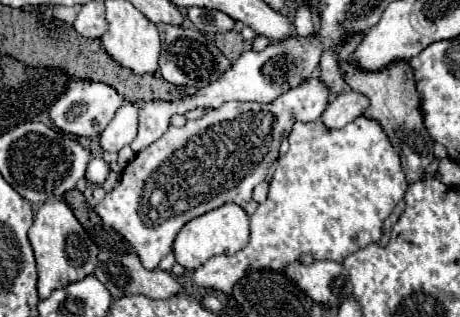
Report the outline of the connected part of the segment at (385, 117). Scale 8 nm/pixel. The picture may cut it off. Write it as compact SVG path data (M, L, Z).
M357 34L353 36L347 44L339 46L337 48L337 54L339 54L339 62L341 62L341 68L343 68L343 76L345 76L345 82L357 90L357 92L363 92L365 96L369 96L371 100L371 106L369 110L365 112L367 118L373 118L377 120L383 130L387 132L393 148L399 152L399 154L419 154L421 156L421 162L425 160L425 164L429 166L431 160L435 158L433 156L433 138L427 134L425 126L423 126L423 116L419 112L417 106L421 106L421 100L415 92L415 82L413 82L413 72L409 68L407 62L393 62L389 68L385 68L383 72L361 72L357 70L355 66L347 64L345 60L349 58L349 54L357 48L357 44L361 42L363 34Z

